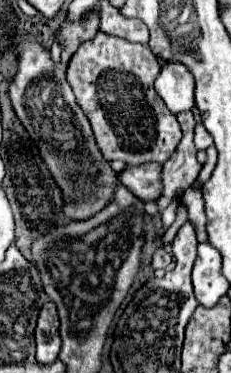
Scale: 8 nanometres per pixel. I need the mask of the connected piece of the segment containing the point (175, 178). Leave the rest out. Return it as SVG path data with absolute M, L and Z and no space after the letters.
M192 111L180 113L180 115L178 115L178 123L180 123L180 127L182 127L182 131L184 131L184 137L182 137L180 145L176 147L176 151L172 153L172 157L164 163L164 169L162 169L164 193L162 193L162 197L156 201L162 211L164 211L164 209L168 207L168 203L174 199L176 189L178 189L178 187L180 187L180 189L188 189L188 187L196 181L196 177L198 177L200 169L202 169L202 165L200 165L198 159L196 159L196 147L194 147L194 143L192 143L194 125L196 125Z

